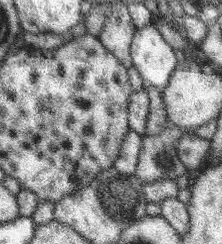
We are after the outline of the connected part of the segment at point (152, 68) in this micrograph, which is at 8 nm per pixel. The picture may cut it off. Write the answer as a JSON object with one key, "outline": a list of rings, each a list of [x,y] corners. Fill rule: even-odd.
{"outline":[[[153,23],[138,28],[133,45],[130,46],[130,54],[145,85],[167,87],[171,74],[178,69],[175,48],[166,42],[162,32]]]}

